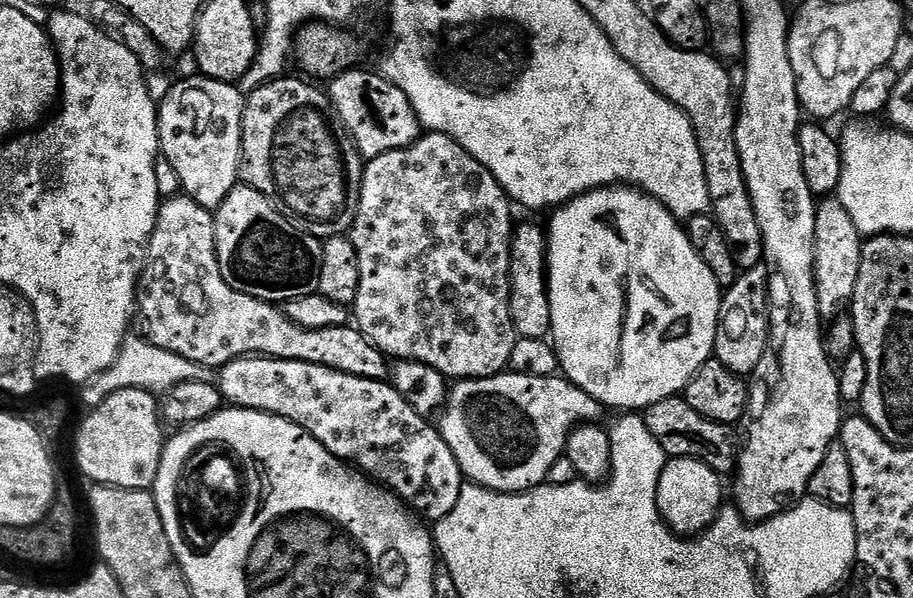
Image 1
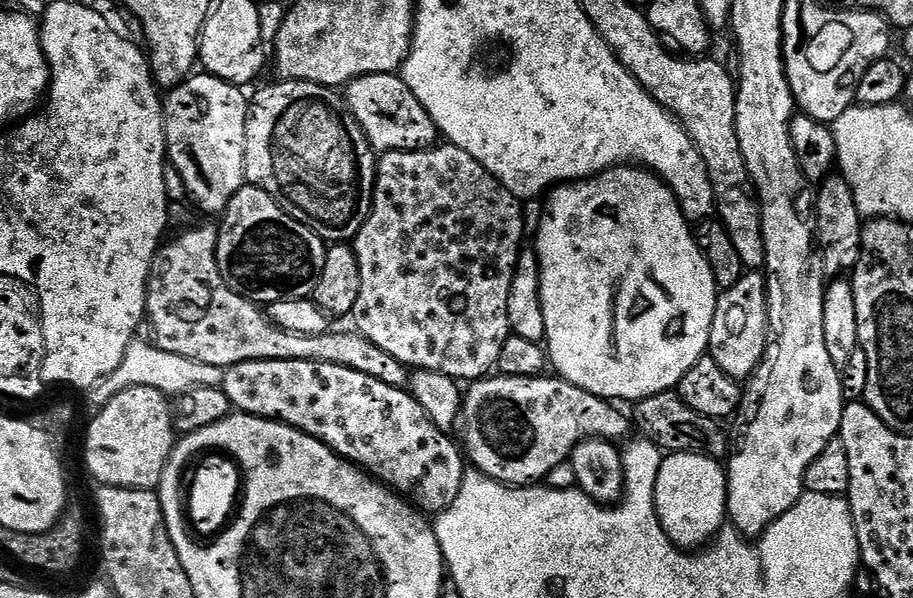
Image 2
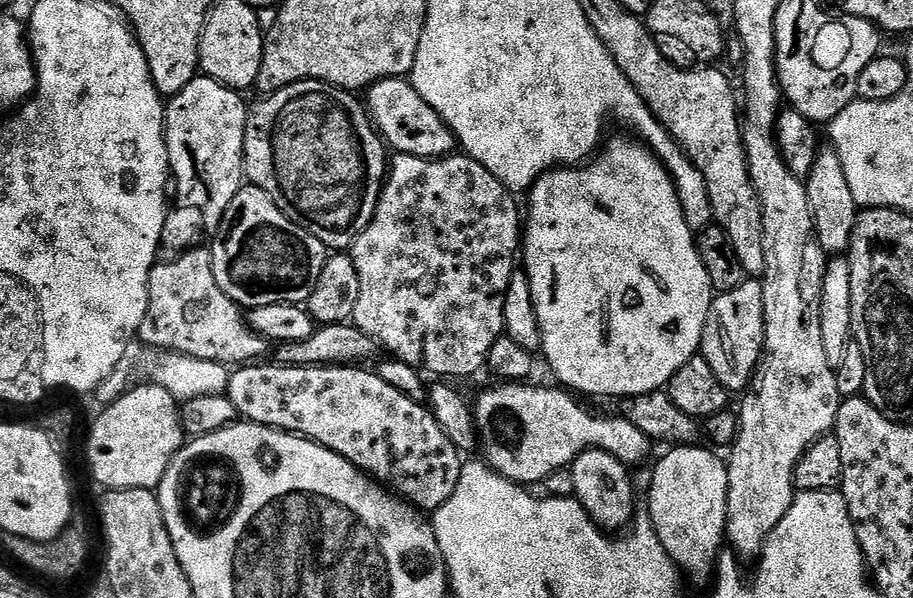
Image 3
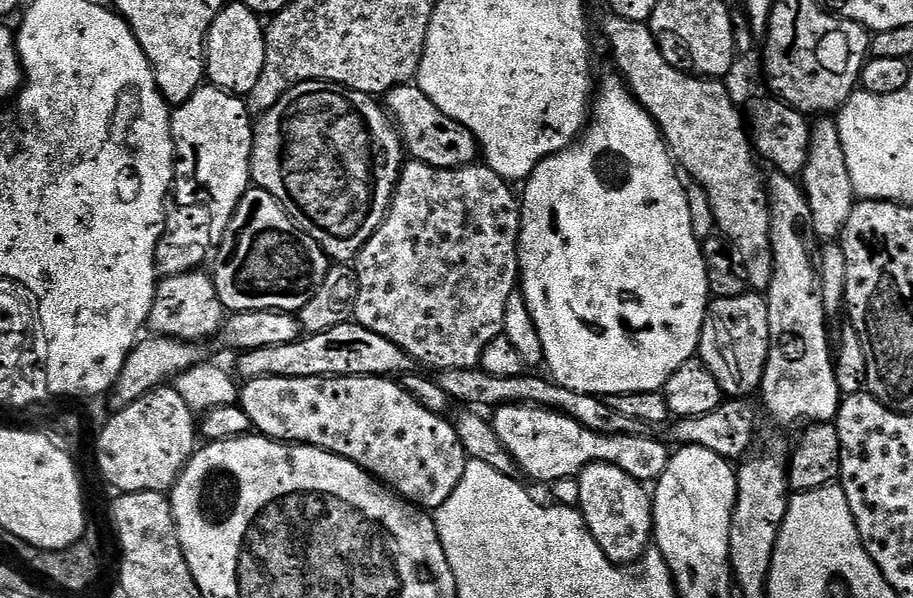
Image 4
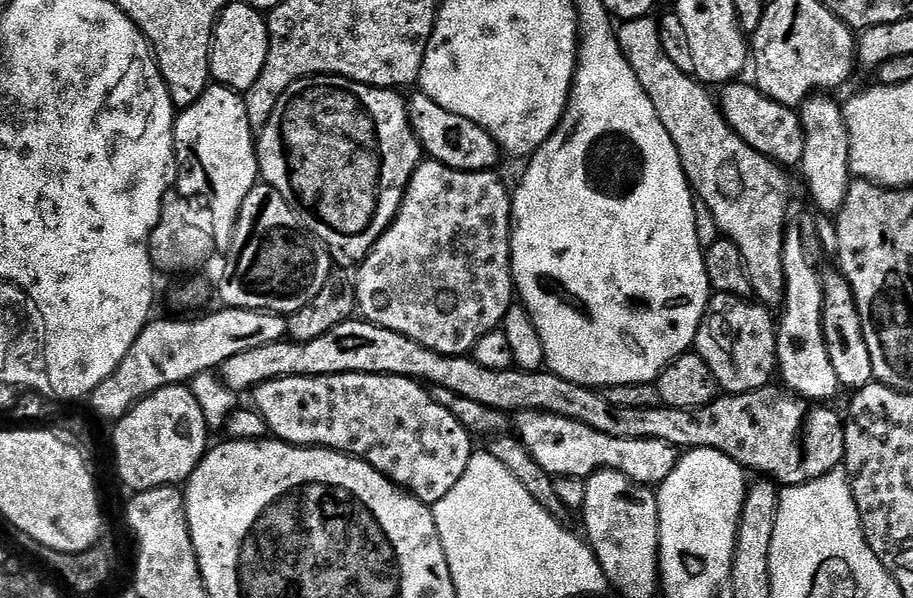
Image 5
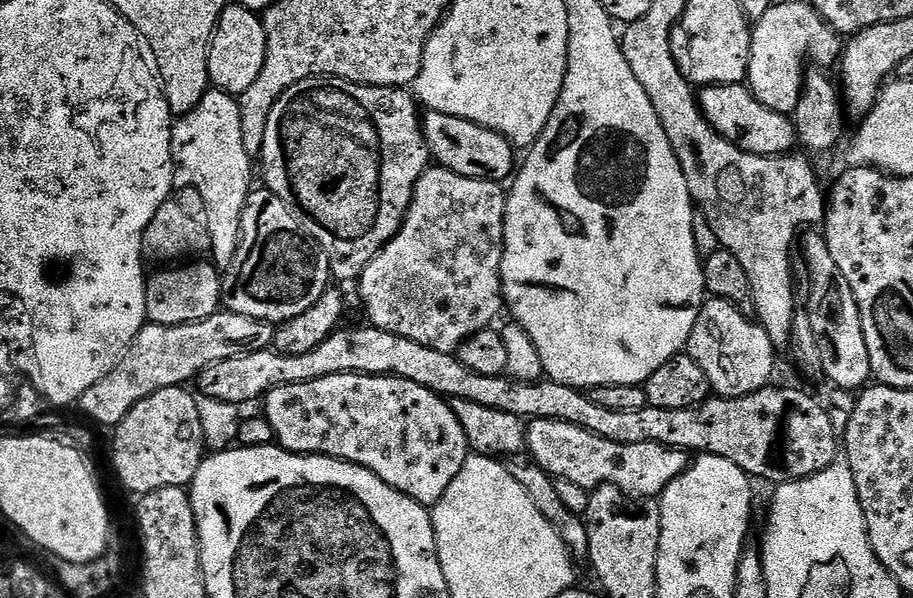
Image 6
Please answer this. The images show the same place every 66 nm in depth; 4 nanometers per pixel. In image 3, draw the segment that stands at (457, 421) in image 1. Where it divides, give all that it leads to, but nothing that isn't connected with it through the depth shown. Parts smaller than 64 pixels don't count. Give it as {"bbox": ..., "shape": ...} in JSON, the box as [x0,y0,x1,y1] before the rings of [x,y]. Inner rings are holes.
{"bbox":[474,382,654,486],"shape":[[[504,382],[500,388],[492,388],[474,400],[474,415],[476,417],[476,435],[479,447],[484,448],[483,459],[489,468],[500,476],[505,476],[513,484],[521,486],[539,485],[550,474],[565,471],[586,450],[597,448],[610,453],[622,463],[629,466],[640,464],[654,448],[653,441],[648,439],[634,422],[626,422],[623,416],[591,416],[577,397],[563,387],[531,388],[528,382]]]}

